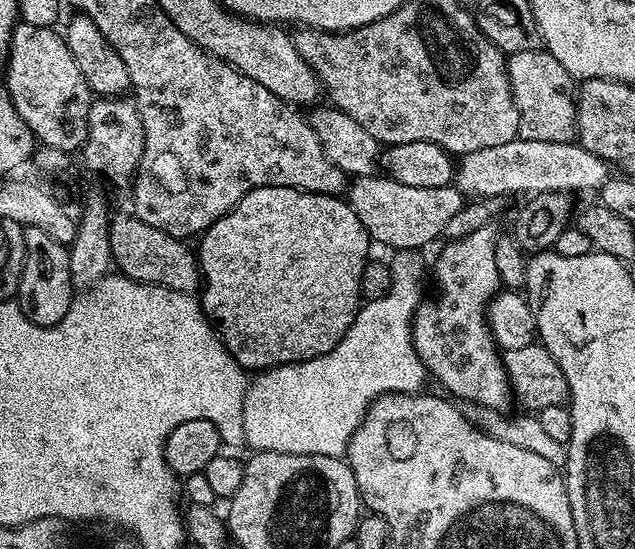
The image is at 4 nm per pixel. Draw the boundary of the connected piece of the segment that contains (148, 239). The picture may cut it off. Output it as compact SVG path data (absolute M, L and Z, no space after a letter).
M121 214L109 224L109 243L113 253L113 266L127 278L146 282L152 286L171 288L175 292L196 295L202 289L201 263L198 255L176 234L151 228L141 218Z

